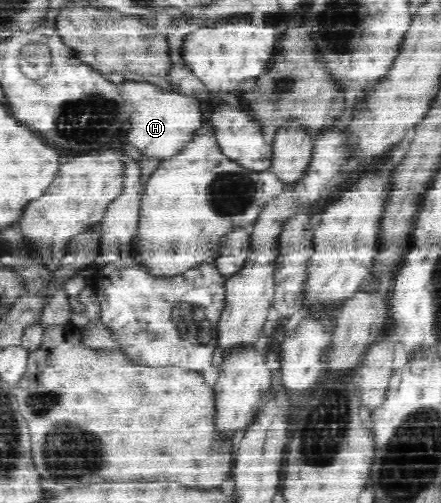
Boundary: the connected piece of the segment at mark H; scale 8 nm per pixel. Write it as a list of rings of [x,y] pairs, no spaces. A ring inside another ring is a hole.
[[[126,81],[122,85],[124,95],[132,101],[132,119],[128,143],[136,147],[142,156],[160,161],[174,157],[186,147],[196,135],[195,131],[204,125],[200,101],[186,97],[176,91],[160,89],[148,81]]]

